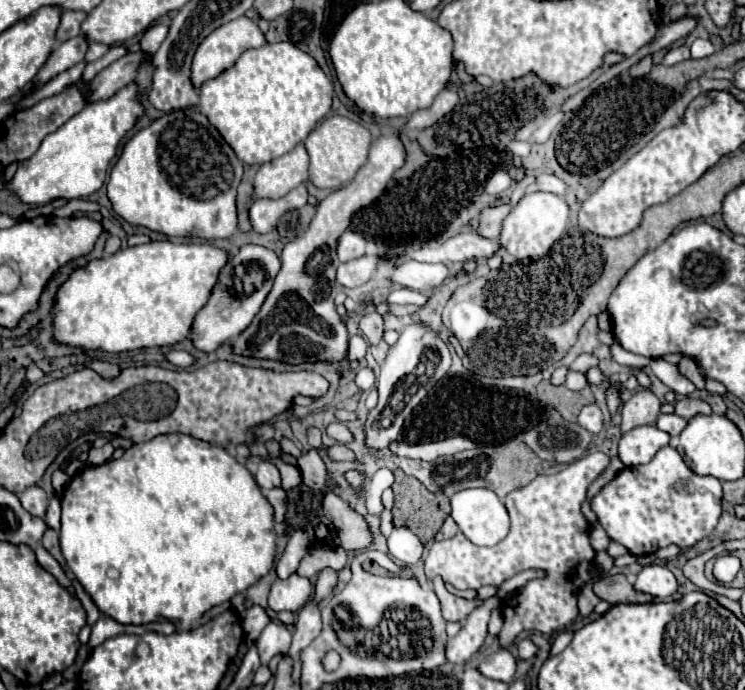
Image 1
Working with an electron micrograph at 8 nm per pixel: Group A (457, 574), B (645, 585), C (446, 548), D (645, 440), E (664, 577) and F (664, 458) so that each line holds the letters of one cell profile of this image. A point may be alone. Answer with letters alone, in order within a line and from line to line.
A C
B E
D
F

